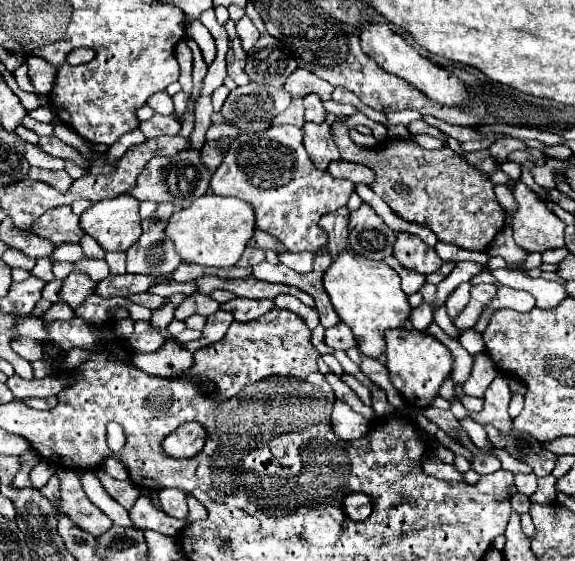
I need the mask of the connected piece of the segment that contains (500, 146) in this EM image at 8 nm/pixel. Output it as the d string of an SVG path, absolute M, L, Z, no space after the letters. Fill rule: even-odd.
M504 138L504 140L498 140L494 142L492 146L488 146L488 152L492 154L492 158L496 158L498 162L506 162L506 156L512 152L512 150L518 150L518 148L524 148L524 144L516 138Z

